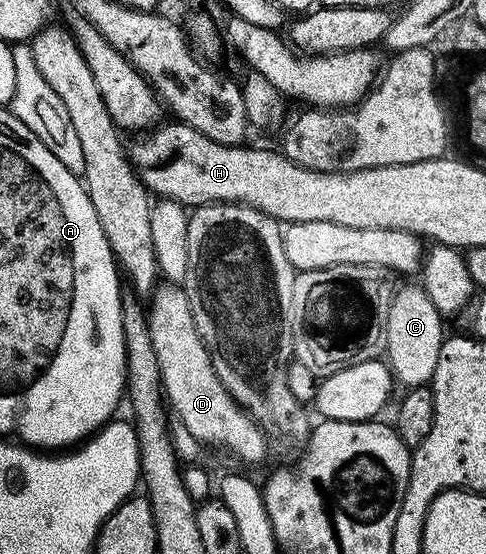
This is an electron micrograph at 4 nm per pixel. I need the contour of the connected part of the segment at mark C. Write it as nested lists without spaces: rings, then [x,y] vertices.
[[[418,284],[400,286],[390,305],[389,320],[386,321],[385,357],[394,378],[405,387],[426,386],[436,371],[441,345],[445,338],[443,316],[429,301],[422,286]]]

